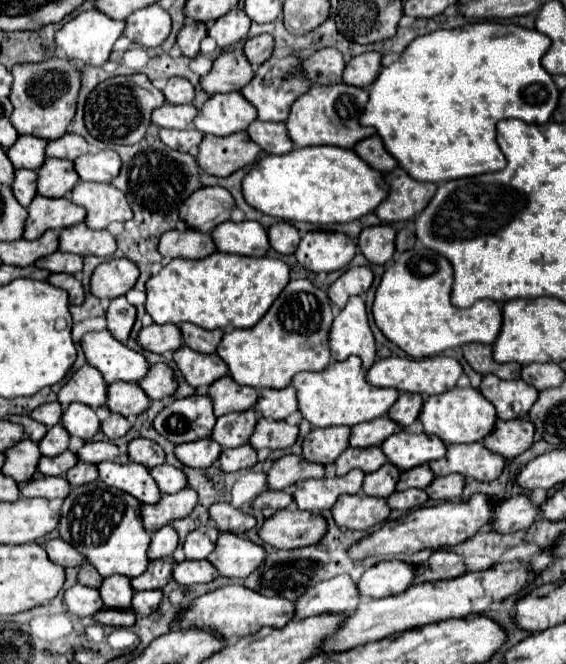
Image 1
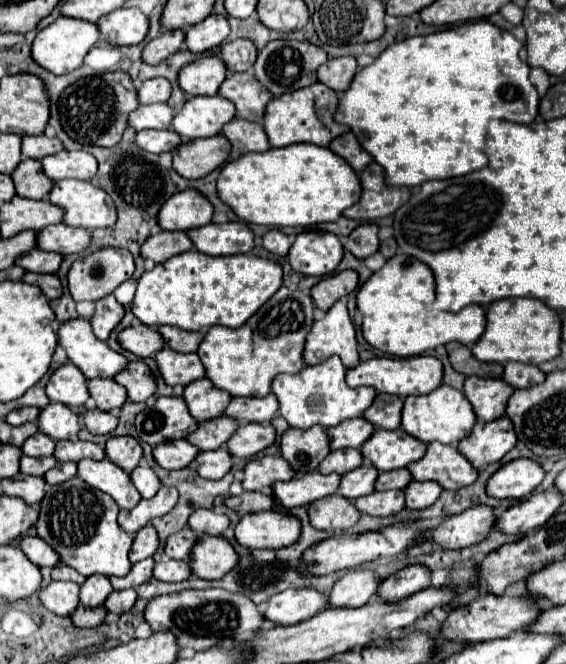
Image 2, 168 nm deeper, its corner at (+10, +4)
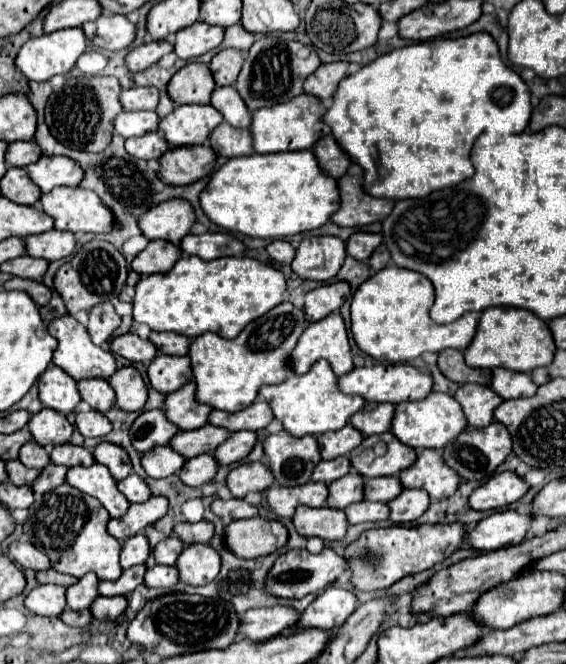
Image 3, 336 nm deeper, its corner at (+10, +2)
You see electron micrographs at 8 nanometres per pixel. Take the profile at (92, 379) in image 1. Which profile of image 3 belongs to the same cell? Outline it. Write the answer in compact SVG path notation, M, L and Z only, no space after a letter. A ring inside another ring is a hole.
M48 368L38 378L38 398L46 408L62 414L72 412L80 402L76 380L60 368Z

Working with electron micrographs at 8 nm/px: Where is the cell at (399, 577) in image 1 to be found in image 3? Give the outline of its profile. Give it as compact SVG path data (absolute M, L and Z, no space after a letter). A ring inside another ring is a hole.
M330 586L316 596L316 600L300 614L296 628L320 628L332 630L344 624L344 620L354 612L356 596L348 590Z

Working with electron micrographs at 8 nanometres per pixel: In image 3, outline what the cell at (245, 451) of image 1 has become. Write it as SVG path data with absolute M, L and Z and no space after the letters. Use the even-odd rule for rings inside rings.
M200 454L196 458L186 460L186 464L180 468L180 480L188 486L202 486L214 478L218 470L216 460L210 454Z

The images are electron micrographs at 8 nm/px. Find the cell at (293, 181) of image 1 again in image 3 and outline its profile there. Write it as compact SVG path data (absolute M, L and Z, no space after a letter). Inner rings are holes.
M312 150L288 154L250 154L244 160L232 158L222 164L200 192L200 206L204 214L220 228L252 238L286 238L300 232L310 232L324 226L340 206L340 194L334 178L328 178L316 164Z

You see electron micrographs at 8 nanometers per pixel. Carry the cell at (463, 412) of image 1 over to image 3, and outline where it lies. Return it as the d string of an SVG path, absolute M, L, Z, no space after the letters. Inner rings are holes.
M430 392L424 400L418 402L402 402L396 404L394 418L392 418L392 434L410 448L434 448L440 450L446 446L460 430L466 428L466 416L458 402L450 394Z

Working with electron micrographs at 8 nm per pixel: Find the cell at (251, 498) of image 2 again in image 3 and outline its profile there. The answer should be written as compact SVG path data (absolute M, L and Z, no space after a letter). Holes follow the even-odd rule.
M216 498L210 504L210 510L218 518L224 518L224 520L244 520L244 518L252 518L258 514L258 510L254 506L250 506L246 500L236 500L236 498L230 498L230 500Z

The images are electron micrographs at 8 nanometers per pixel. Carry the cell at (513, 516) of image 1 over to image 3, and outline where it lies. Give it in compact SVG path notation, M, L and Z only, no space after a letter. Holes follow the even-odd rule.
M460 522L422 524L422 526L414 526L414 528L390 526L390 528L366 530L360 534L360 538L356 538L344 550L344 556L348 556L346 570L350 572L350 582L358 590L364 590L364 592L388 588L408 574L424 572L424 570L440 564L444 558L448 558L452 552L458 550L460 542L464 540L464 534L466 534L466 528Z

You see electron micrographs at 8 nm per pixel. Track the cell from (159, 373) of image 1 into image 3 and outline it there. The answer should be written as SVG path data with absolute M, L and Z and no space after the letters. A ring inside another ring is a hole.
M132 366L120 368L108 378L108 382L112 384L112 388L116 392L114 404L120 410L124 410L124 412L142 410L142 406L148 398L148 392L146 392L146 384L136 368L132 368Z

